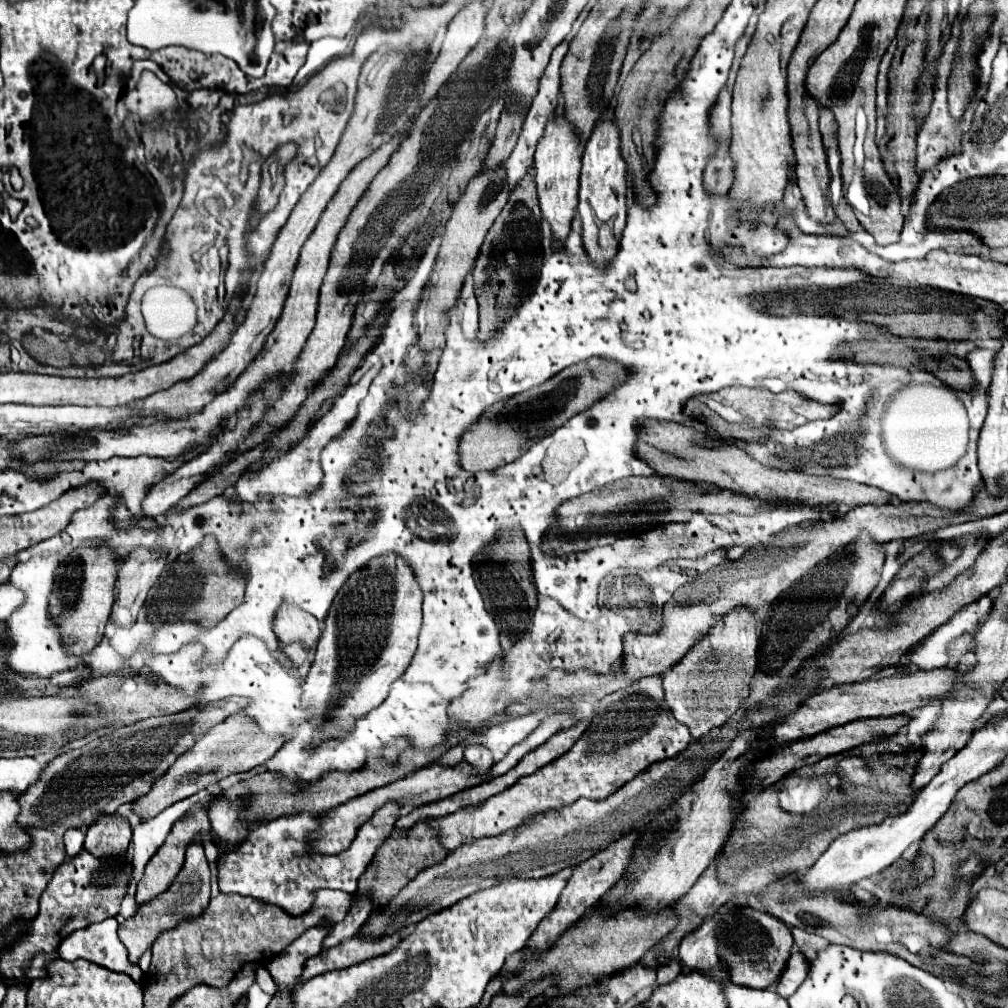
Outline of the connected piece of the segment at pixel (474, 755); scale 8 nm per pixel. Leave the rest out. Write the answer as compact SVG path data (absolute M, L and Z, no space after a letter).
M465 745L465 751L463 751L463 757L467 761L473 761L473 765L477 765L477 777L473 779L473 783L481 783L479 779L489 773L491 765L493 765L493 755L487 747L483 745Z

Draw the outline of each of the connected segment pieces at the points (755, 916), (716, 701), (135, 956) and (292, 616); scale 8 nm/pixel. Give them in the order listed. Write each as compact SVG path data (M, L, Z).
M745 907L745 909L739 909L739 933L737 929L731 933L727 925L721 925L719 931L721 931L719 959L723 959L729 965L729 975L735 985L767 989L779 981L787 965L787 959L793 951L793 937L787 925L783 925L779 919L767 913Z
M737 609L721 617L705 637L701 637L685 657L665 673L665 701L675 719L689 727L693 739L723 725L749 695L749 683L757 669L757 619L747 609Z
M195 837L193 843L187 849L185 855L185 865L181 867L181 873L177 875L177 879L173 881L173 885L167 889L167 893L163 893L161 897L157 897L157 901L149 903L149 905L141 905L141 909L137 909L137 915L127 919L121 927L119 927L119 939L127 945L129 951L129 961L137 963L141 953L153 945L155 937L165 931L171 929L173 925L177 925L177 921L181 921L181 917L197 917L197 913L203 913L203 907L209 905L209 863L205 859L203 853L203 845L201 839Z
M283 603L277 609L275 621L273 621L273 631L281 641L301 639L309 651L315 649L317 637L321 635L317 619L293 603Z

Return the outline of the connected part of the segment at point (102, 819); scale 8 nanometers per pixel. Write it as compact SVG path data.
M99 815L97 823L87 829L85 849L97 857L121 855L131 841L129 819L121 815Z

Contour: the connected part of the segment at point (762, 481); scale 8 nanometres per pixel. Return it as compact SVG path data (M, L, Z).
M645 419L643 425L645 427L641 427L639 439L635 443L635 451L637 451L635 455L641 457L641 461L651 465L653 471L663 477L717 483L723 489L731 489L731 491L755 495L755 497L779 497L779 499L789 497L789 499L801 501L807 507L825 507L837 517L845 515L849 509L857 505L889 503L889 495L877 487L867 487L867 485L847 481L847 479L815 477L815 475L807 475L801 471L781 471L775 467L763 467L741 447L727 447L727 445L721 445L717 449L699 447L699 443L705 441L705 437L703 433L695 431L689 425L655 421L655 419L651 421Z

